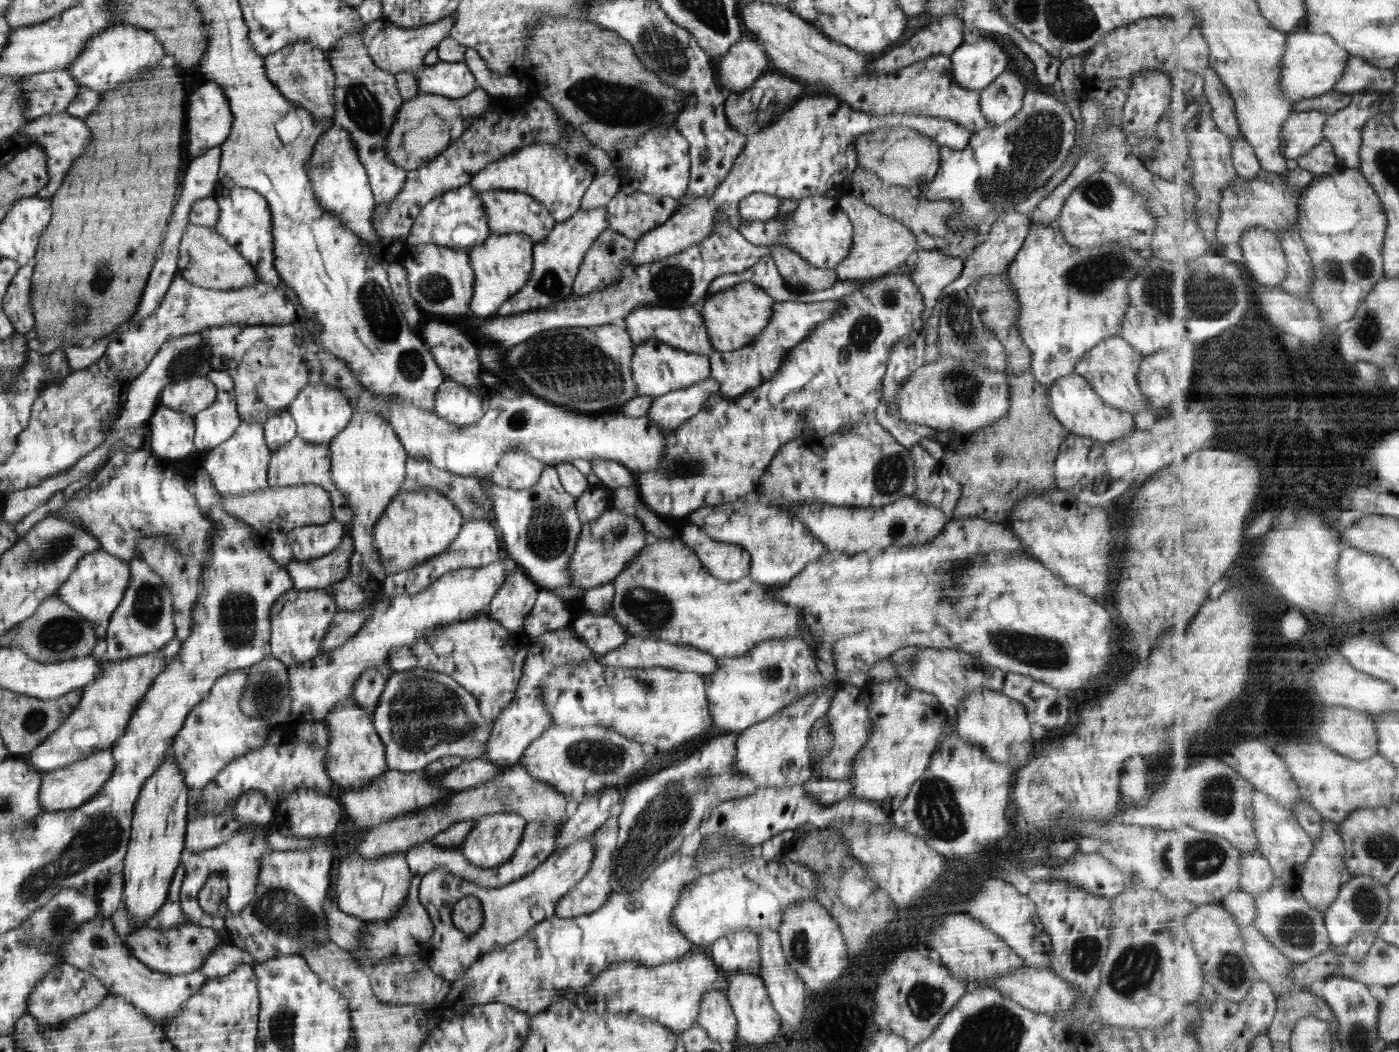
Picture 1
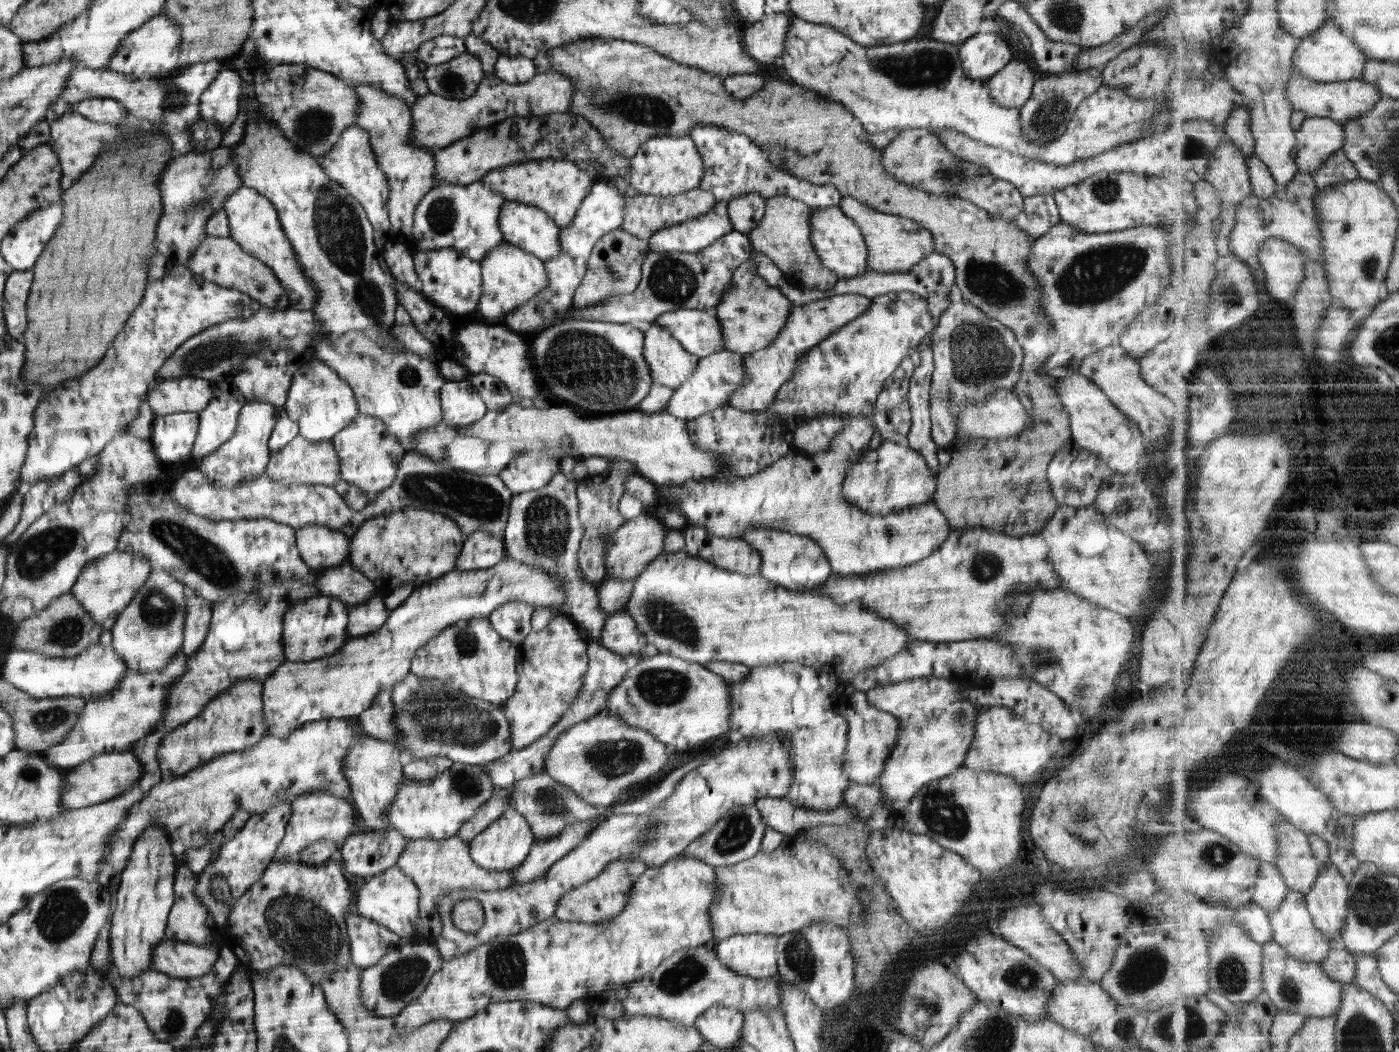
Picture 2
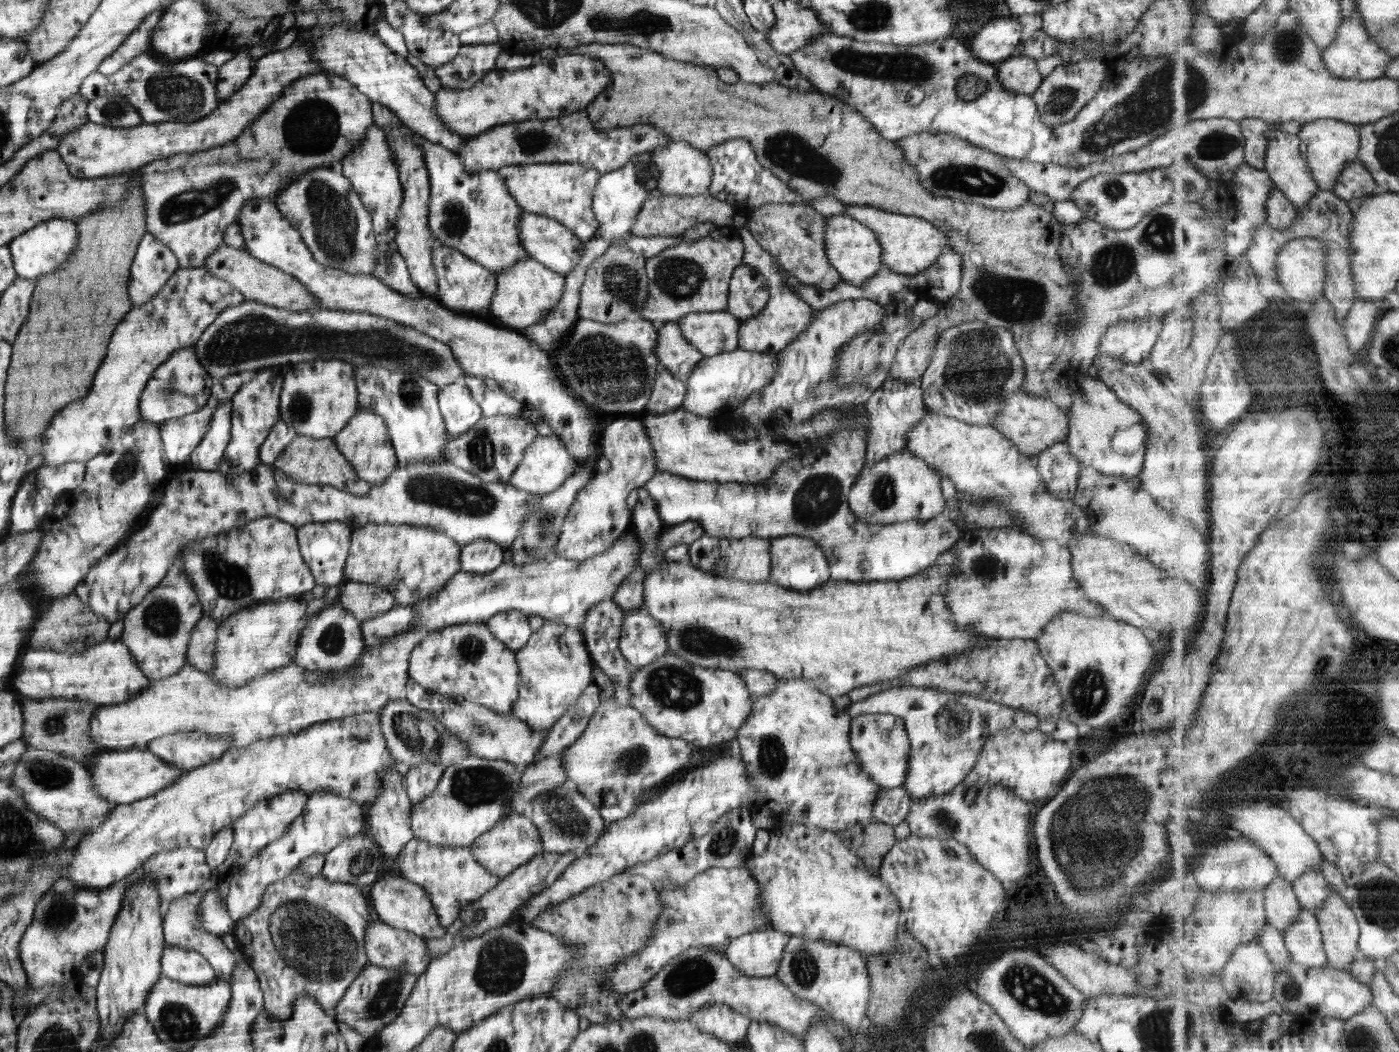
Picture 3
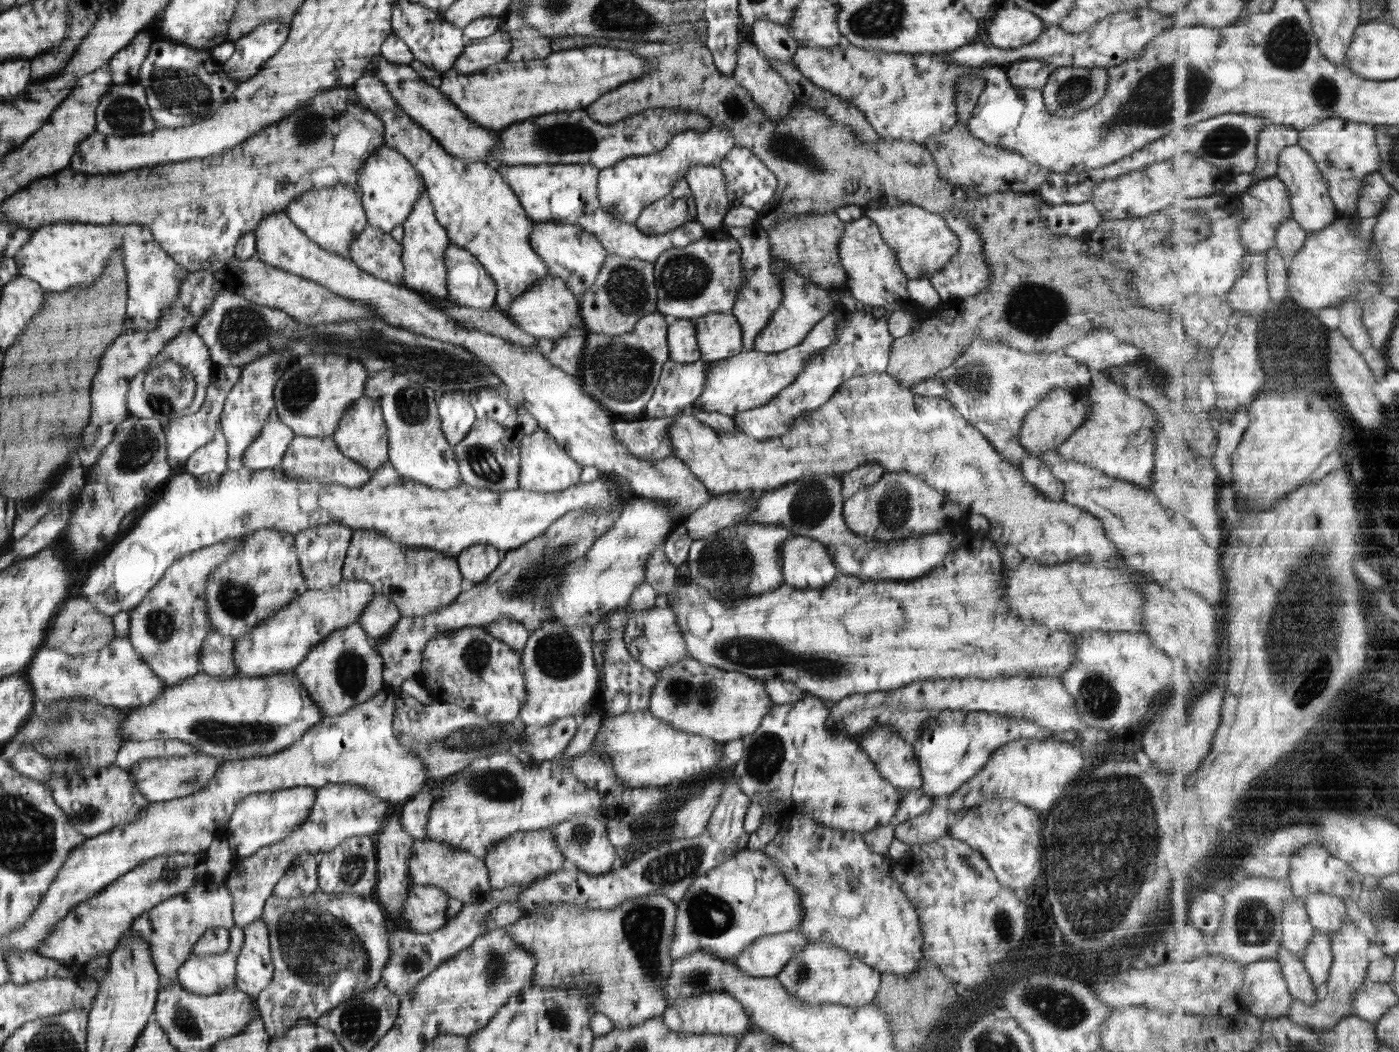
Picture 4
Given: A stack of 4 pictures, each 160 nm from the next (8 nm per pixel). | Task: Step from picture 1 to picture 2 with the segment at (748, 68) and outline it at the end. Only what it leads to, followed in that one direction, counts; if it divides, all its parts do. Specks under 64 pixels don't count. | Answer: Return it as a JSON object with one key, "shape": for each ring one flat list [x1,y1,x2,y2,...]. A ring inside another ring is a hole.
{"shape":[[767,13,759,21,742,27,744,53,760,66,775,62,782,55,786,30,790,26,789,13]]}

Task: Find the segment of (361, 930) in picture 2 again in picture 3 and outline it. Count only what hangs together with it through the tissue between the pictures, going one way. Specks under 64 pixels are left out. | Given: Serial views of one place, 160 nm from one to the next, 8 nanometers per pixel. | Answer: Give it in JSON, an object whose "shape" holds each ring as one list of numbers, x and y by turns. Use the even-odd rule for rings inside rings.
{"shape":[[379,922,367,925,364,951,370,965,413,975,421,975,430,961,426,939]]}

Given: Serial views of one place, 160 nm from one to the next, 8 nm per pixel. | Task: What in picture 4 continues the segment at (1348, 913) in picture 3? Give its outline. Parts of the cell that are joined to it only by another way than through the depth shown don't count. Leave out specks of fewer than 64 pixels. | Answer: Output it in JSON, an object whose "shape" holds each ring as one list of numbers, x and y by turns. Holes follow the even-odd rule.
{"shape":[[1355,924,1345,925,1340,932,1331,935,1336,954,1334,967,1329,977,1330,993,1324,999,1321,998,1315,1004,1305,1004,1300,998,1295,998,1293,1008,1288,1014,1295,1022,1307,1025,1313,1029,1324,1030,1342,1022,1344,1018,1354,1014,1355,993,1370,981,1369,972,1372,963,1367,954,1373,943,1372,936,1368,936,1363,929]]}

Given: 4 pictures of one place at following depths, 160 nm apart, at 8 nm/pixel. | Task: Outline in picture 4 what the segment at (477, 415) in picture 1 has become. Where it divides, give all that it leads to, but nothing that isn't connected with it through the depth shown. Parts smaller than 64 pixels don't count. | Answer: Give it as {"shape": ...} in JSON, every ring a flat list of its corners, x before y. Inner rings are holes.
{"shape":[[449,391,437,395,436,409,441,433,453,446,463,439,475,423,475,413,470,396,462,391]]}

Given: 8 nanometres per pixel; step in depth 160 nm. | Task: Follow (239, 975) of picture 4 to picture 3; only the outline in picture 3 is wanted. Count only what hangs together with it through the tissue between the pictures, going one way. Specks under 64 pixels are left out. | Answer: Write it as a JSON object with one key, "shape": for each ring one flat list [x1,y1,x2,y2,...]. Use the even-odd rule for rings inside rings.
{"shape":[[203,884,199,890,185,896,179,896,179,899,175,899,173,903,169,904,166,913,163,914,162,933,167,945,202,953,210,963,211,968,214,969,214,976,229,982,229,977,231,977,231,972,236,964,238,962,246,964,247,960,239,949,235,948,232,951,226,949,221,940,200,927,199,902,201,902,201,895,206,890,207,884]]}

